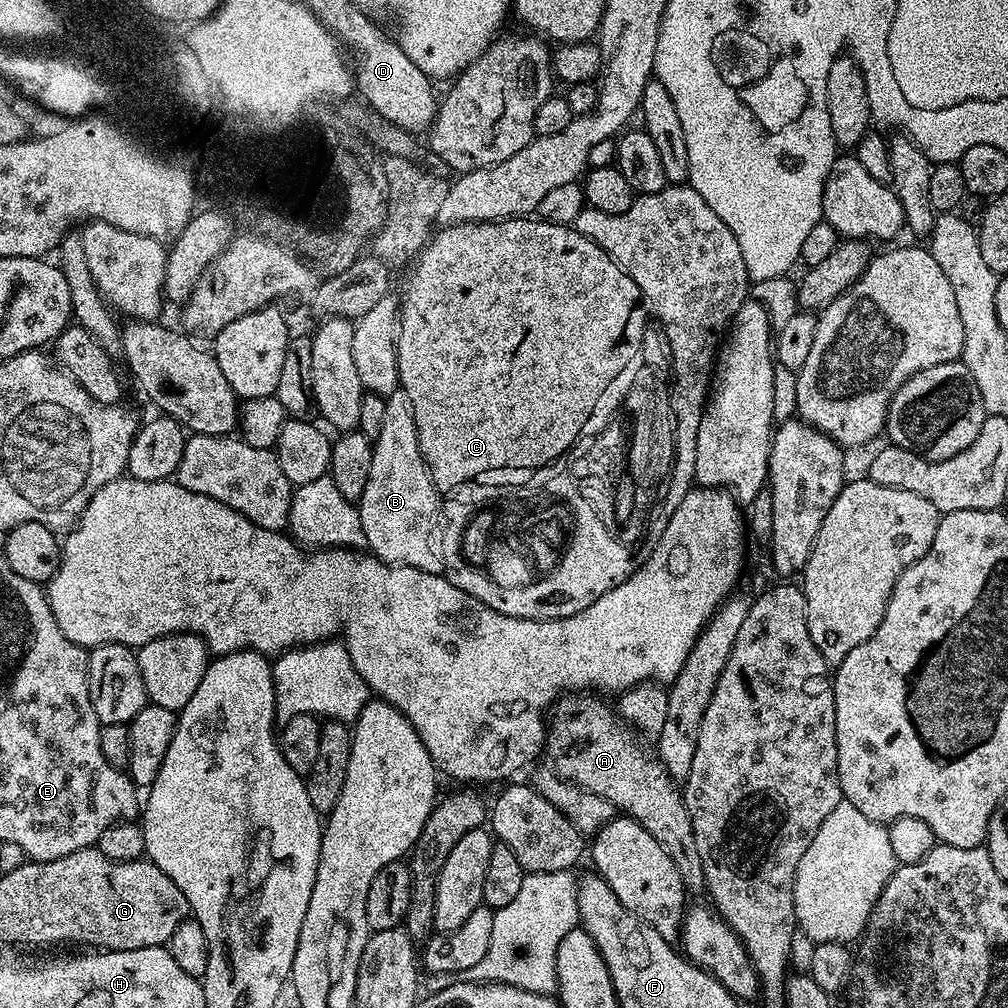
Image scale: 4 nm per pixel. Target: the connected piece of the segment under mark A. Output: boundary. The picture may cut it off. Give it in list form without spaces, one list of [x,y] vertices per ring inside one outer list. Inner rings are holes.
[[[565,694],[556,701],[550,712],[550,719],[546,724],[546,756],[548,752],[549,758],[552,759],[552,761],[550,761],[552,771],[558,773],[563,780],[569,780],[571,784],[577,784],[579,788],[585,788],[587,792],[593,792],[602,798],[606,798],[610,803],[612,803],[613,809],[620,811],[621,808],[621,810],[624,811],[621,813],[623,813],[625,817],[637,820],[637,822],[640,823],[640,827],[647,830],[648,836],[650,838],[654,838],[654,842],[658,846],[662,846],[662,850],[668,855],[668,857],[670,857],[672,866],[678,870],[678,874],[680,875],[681,885],[683,885],[687,891],[689,888],[692,892],[703,893],[705,891],[705,887],[704,875],[702,874],[702,857],[698,855],[698,846],[694,846],[694,826],[690,826],[690,814],[686,810],[686,802],[684,801],[684,794],[681,785],[677,783],[677,781],[673,780],[672,775],[664,769],[664,763],[661,762],[659,756],[653,754],[649,749],[648,753],[647,750],[640,745],[640,743],[642,743],[641,737],[637,735],[637,733],[633,731],[625,721],[620,719],[617,709],[613,707],[613,705],[611,708],[611,706],[604,700],[607,699],[601,698],[596,694]]]

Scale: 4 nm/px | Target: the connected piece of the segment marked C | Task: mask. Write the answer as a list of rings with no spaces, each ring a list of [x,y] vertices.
[[[513,218],[450,224],[439,231],[424,245],[411,265],[412,273],[404,284],[404,297],[401,295],[398,300],[400,327],[396,334],[399,391],[406,394],[412,407],[418,446],[428,472],[437,489],[441,490],[454,482],[464,486],[467,480],[475,481],[487,476],[491,468],[500,468],[500,464],[541,464],[543,469],[547,469],[560,455],[571,453],[576,441],[585,433],[601,432],[607,424],[613,423],[615,416],[612,415],[621,411],[625,403],[634,374],[638,374],[642,365],[640,347],[646,325],[646,308],[640,299],[638,286],[630,274],[613,262],[610,253],[566,224],[551,224],[539,218]]]

